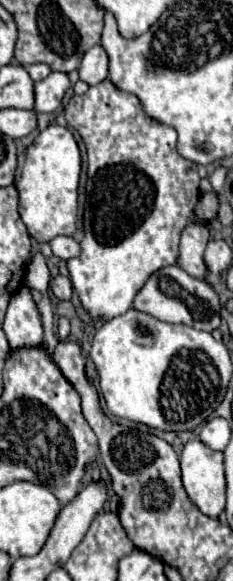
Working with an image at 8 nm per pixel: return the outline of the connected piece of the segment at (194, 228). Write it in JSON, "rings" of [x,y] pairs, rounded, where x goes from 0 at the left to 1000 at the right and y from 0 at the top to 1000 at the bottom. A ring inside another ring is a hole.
{"rings":[[[893,384],[807,387],[773,408],[773,439],[764,439],[755,456],[841,480],[884,480],[893,463],[876,456],[867,435],[884,429],[893,415],[901,415],[901,387]]]}

